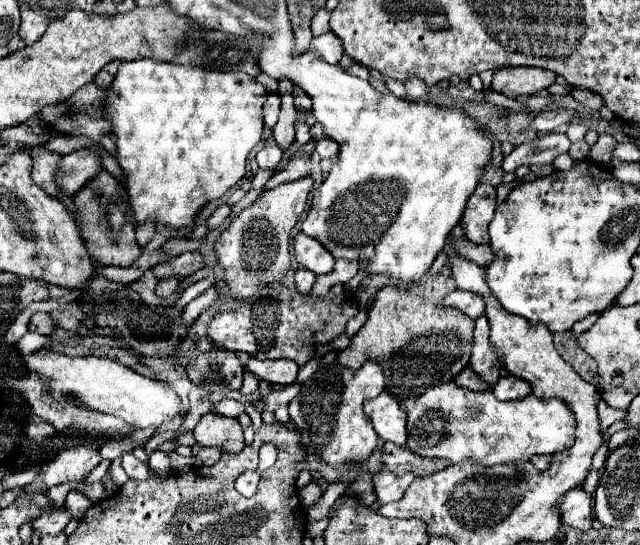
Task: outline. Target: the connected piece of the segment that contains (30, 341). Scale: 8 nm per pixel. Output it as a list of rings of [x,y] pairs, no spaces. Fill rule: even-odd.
[[[26,333],[22,339],[20,339],[20,349],[22,351],[38,351],[40,347],[48,347],[50,345],[50,339],[44,337],[44,335],[38,335],[38,333]]]

